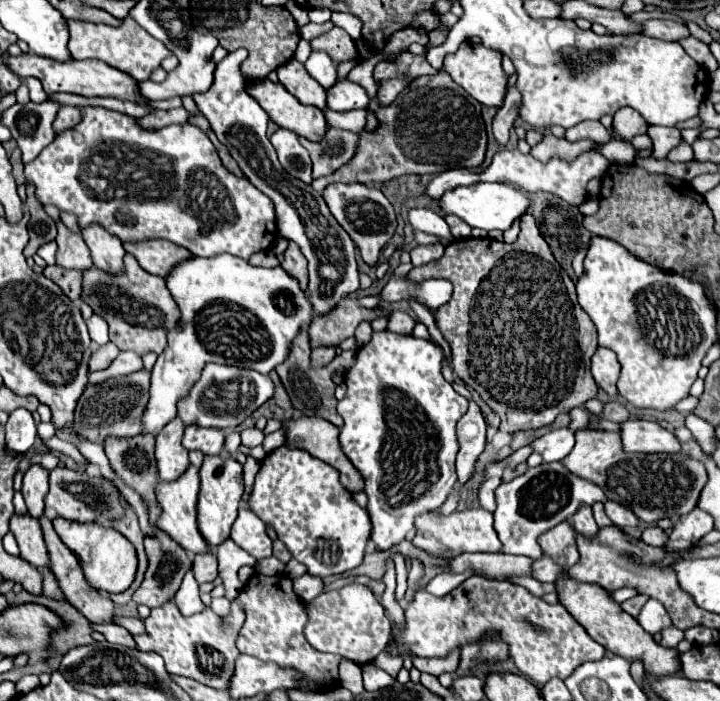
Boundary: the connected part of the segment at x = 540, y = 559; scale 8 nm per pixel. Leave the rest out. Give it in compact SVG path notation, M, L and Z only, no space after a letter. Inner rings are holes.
M541 463L539 467L527 469L525 475L509 483L501 483L499 489L495 491L495 497L497 497L495 531L503 543L501 553L529 557L533 561L531 577L541 583L553 583L563 569L557 567L549 557L545 557L545 553L537 545L537 537L547 529L559 525L561 521L573 517L573 513L577 513L581 505L593 505L606 500L600 487L569 473L569 469L565 469L561 463Z

